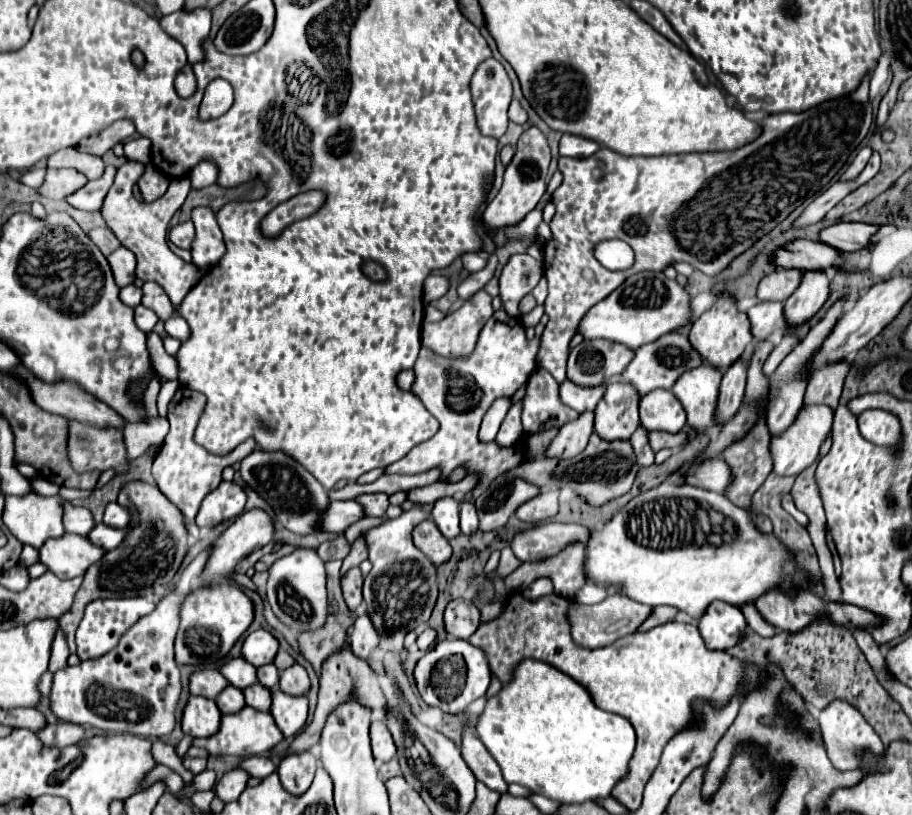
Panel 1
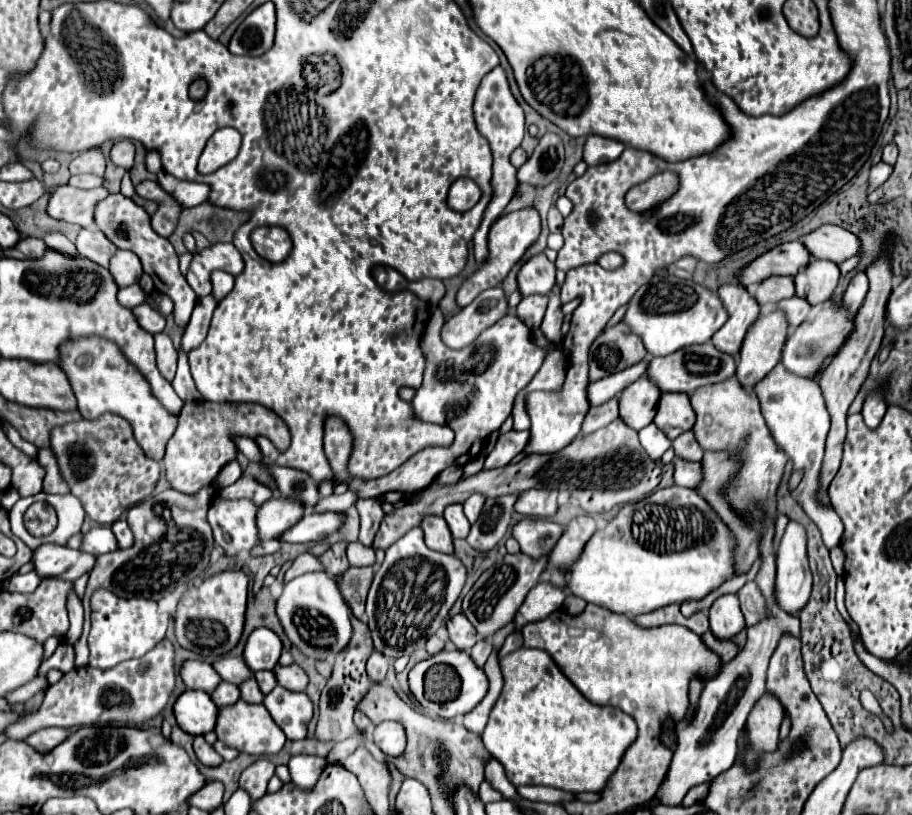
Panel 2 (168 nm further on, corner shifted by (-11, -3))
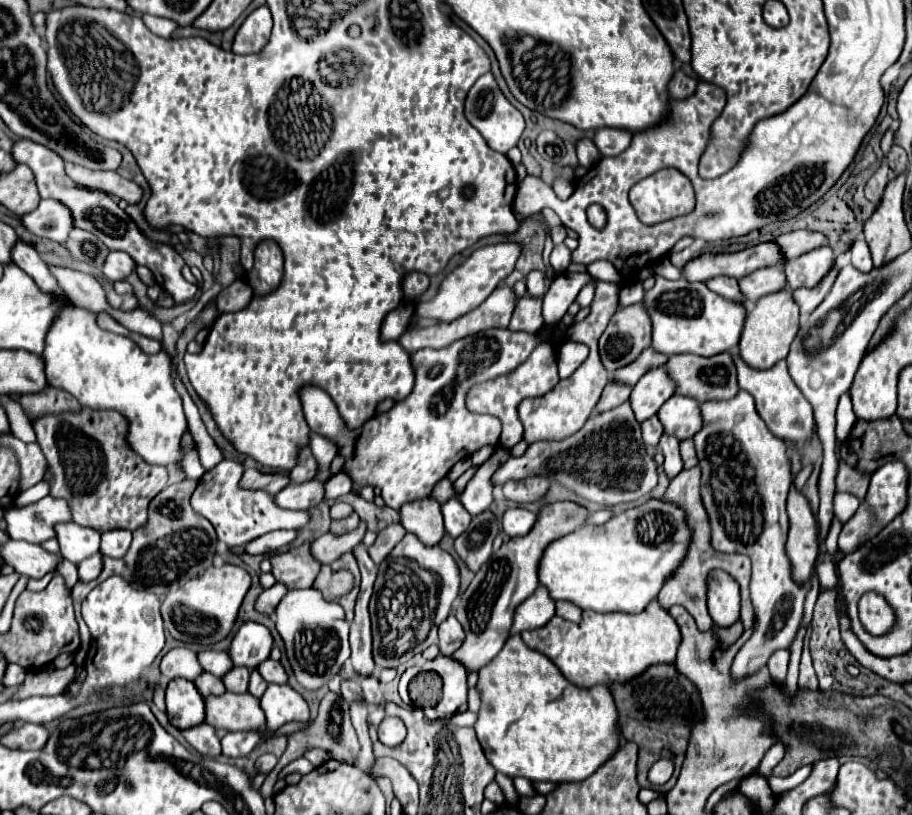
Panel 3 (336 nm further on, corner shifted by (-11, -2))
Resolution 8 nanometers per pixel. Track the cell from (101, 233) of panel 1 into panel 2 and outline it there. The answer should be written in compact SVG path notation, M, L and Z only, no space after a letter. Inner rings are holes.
M86 228L76 238L78 254L86 256L88 260L98 262L100 266L108 266L110 258L116 254L116 246L98 230L98 228Z

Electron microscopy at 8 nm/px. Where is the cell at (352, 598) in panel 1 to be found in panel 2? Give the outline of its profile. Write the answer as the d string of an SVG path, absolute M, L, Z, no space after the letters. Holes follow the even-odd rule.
M348 568L348 572L338 580L338 586L342 590L344 600L350 604L352 614L356 618L364 618L364 604L366 604L366 594L370 590L374 576L374 568Z

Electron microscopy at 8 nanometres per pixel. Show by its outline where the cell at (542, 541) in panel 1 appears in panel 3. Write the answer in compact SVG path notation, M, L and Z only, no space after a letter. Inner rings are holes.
M514 507L514 509L504 511L500 525L508 537L520 537L532 529L534 519L536 519L536 513L522 507Z

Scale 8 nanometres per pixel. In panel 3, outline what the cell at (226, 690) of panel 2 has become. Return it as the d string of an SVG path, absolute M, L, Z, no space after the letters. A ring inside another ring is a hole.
M202 673L202 675L198 675L196 681L194 681L194 685L196 685L196 689L200 691L202 697L220 695L220 693L226 691L226 689L224 689L224 683L222 683L218 677L214 677L212 673Z

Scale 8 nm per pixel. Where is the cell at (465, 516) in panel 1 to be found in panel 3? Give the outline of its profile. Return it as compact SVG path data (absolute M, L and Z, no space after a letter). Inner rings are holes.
M496 447L496 451L478 467L474 477L468 481L464 493L460 495L462 505L470 515L478 515L490 507L494 501L494 485L492 485L492 475L496 473L498 467L502 467L508 459L508 451L504 447Z

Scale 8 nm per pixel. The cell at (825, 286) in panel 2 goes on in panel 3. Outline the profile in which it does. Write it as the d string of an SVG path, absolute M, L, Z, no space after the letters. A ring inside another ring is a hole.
M828 245L808 251L806 255L800 255L784 263L786 283L790 289L814 287L816 283L820 283L820 279L824 277L824 271L828 271L832 263L834 263L834 253Z

